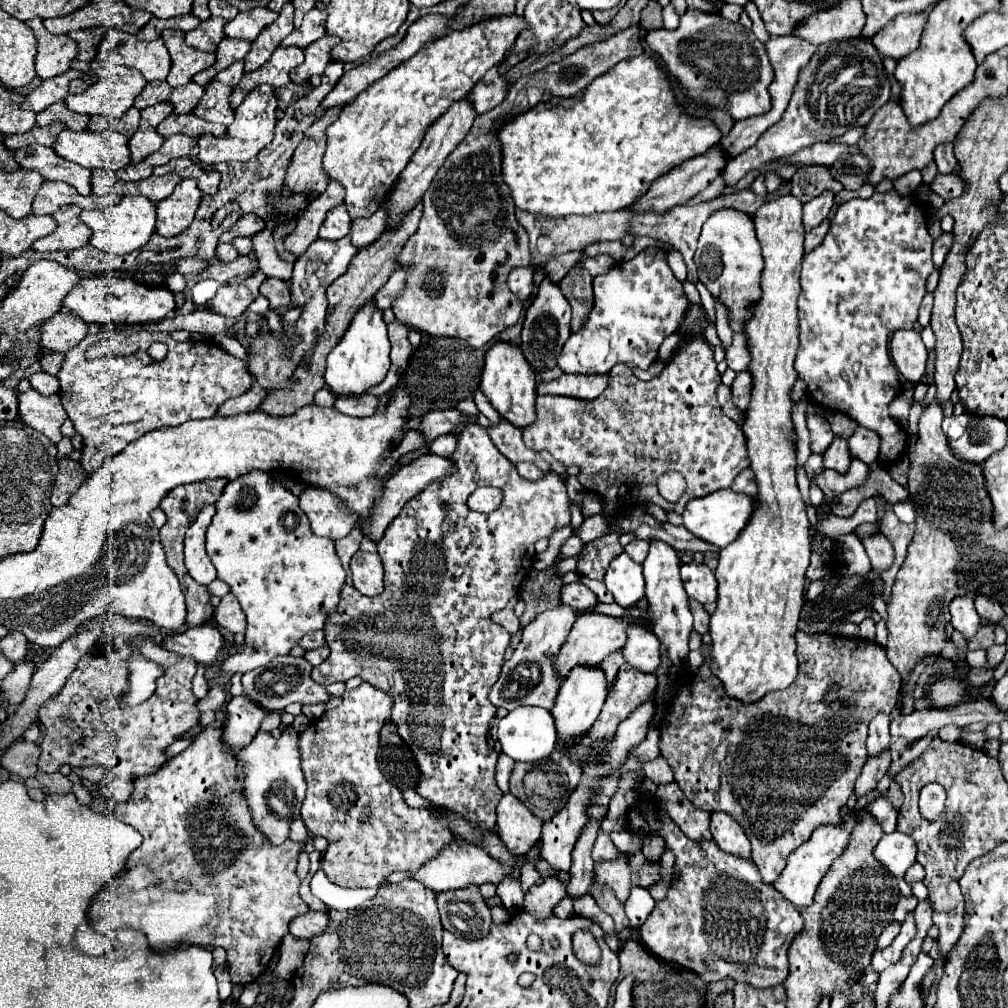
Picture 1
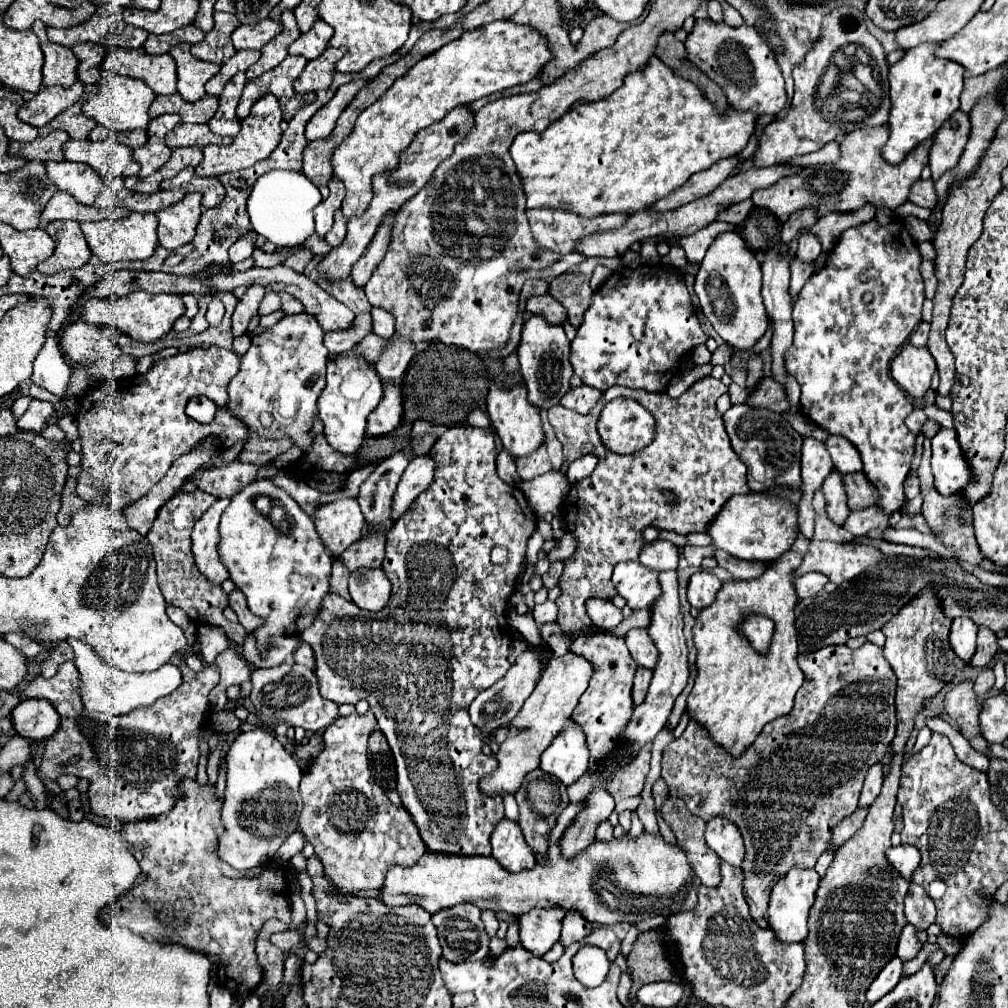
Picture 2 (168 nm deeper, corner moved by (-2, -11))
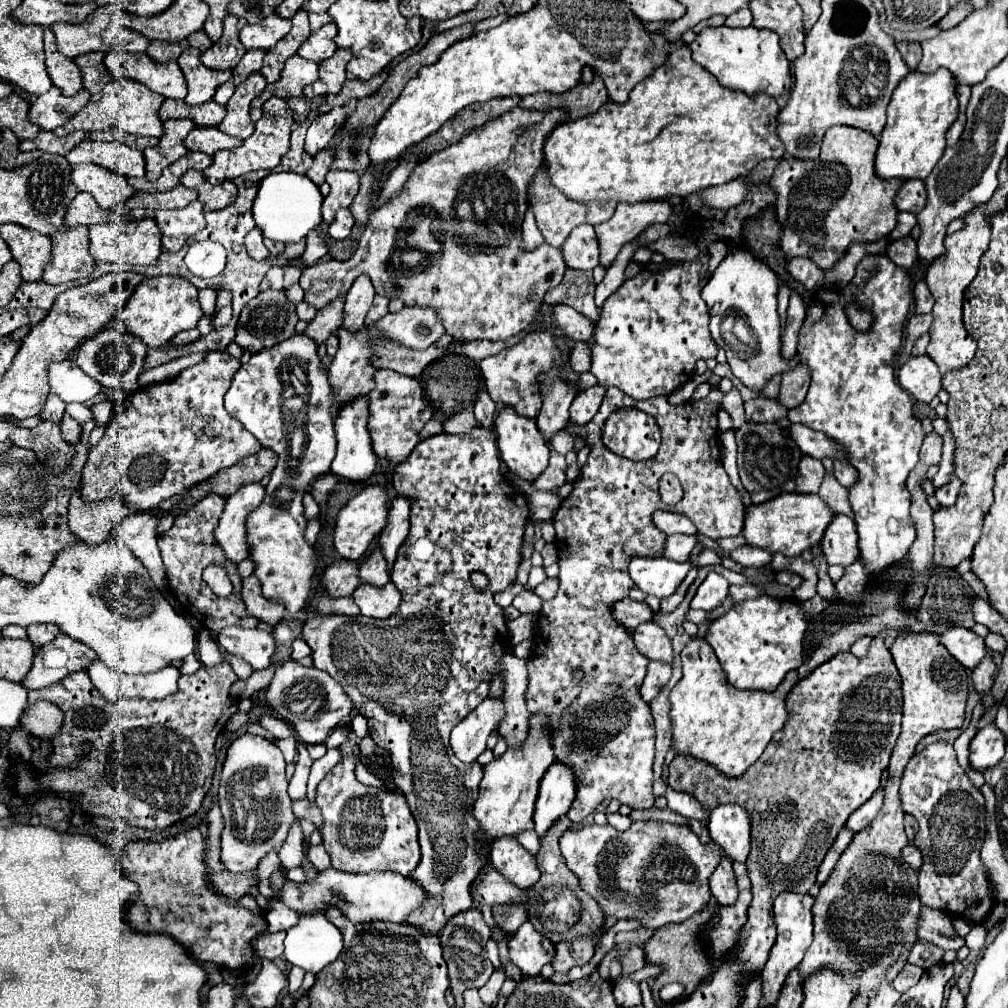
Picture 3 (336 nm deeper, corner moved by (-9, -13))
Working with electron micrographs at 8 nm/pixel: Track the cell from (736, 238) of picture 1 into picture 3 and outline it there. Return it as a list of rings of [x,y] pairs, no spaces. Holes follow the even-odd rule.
[[[732,251],[712,273],[702,291],[710,309],[712,339],[726,351],[732,373],[754,393],[760,393],[776,373],[784,373],[794,367],[794,361],[786,361],[780,355],[780,317],[776,293],[776,273],[748,251]]]

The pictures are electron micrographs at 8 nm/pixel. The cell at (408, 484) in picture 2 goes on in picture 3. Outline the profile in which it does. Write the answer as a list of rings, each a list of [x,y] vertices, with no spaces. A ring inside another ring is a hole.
[[[394,497],[388,527],[378,537],[380,551],[382,551],[382,555],[384,555],[384,559],[388,563],[388,575],[392,571],[394,561],[396,561],[398,547],[404,543],[404,539],[408,535],[408,529],[410,529],[410,523],[408,523],[408,499]]]

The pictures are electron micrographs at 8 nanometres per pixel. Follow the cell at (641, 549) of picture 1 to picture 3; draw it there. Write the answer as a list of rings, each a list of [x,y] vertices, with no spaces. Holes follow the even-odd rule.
[[[670,535],[666,539],[664,557],[672,559],[672,561],[688,561],[696,543],[698,543],[696,535]]]

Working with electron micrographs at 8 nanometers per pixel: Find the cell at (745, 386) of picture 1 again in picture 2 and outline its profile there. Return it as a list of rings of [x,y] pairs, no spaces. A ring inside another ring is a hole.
[[[763,377],[757,383],[757,387],[749,393],[745,403],[751,407],[763,407],[763,409],[771,409],[777,413],[785,413],[789,407],[785,389],[777,385],[777,381],[773,381],[771,377]]]

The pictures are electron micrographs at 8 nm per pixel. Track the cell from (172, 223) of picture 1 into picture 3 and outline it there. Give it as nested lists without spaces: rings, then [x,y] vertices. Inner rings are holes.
[[[192,201],[184,209],[154,211],[152,219],[162,233],[162,247],[166,251],[180,251],[188,237],[206,227],[200,201]]]

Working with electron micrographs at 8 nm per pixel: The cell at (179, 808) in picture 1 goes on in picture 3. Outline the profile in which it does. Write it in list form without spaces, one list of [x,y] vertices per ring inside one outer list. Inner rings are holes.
[[[198,827],[158,843],[128,843],[118,861],[118,869],[126,879],[138,883],[140,895],[130,905],[126,919],[140,933],[170,935],[198,961],[212,961],[222,969],[244,971],[254,961],[250,939],[264,933],[268,923],[262,911],[260,915],[254,915],[242,905],[226,903],[222,895],[216,895],[208,887],[208,867],[202,855],[204,835]]]

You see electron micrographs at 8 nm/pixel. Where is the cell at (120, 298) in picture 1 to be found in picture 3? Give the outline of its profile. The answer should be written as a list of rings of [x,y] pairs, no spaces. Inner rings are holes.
[[[150,277],[144,279],[128,303],[120,311],[122,321],[126,323],[128,331],[142,339],[150,349],[158,349],[166,345],[176,333],[194,329],[198,321],[204,317],[202,307],[198,303],[198,289],[182,277]]]

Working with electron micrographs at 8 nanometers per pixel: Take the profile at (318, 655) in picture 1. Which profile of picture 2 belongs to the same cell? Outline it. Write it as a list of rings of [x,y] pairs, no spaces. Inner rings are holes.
[[[307,643],[301,645],[301,649],[297,649],[297,653],[293,653],[293,657],[295,657],[295,661],[299,665],[305,665],[309,669],[315,669],[315,653],[313,653],[313,649]]]

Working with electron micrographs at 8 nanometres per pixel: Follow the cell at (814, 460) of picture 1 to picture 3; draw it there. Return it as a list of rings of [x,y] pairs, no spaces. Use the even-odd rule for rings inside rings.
[[[744,423],[736,431],[736,445],[738,445],[738,473],[744,489],[750,493],[754,505],[774,499],[780,493],[794,491],[794,477],[798,471],[798,463],[802,459],[800,449],[782,435],[782,427],[774,423],[752,425]]]

